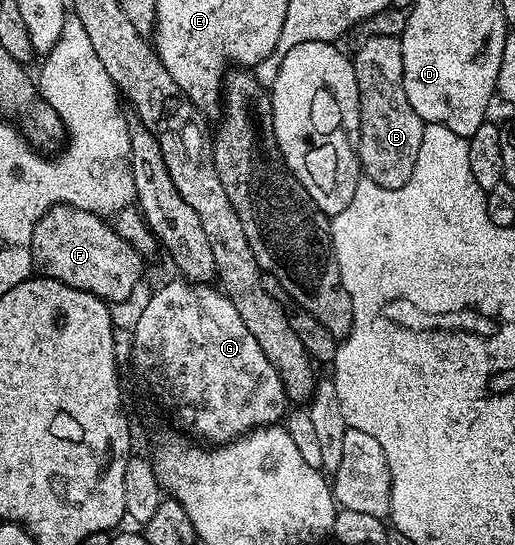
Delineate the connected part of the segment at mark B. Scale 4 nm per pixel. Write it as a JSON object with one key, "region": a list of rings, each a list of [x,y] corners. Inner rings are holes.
{"region":[[[400,37],[370,38],[355,49],[352,65],[360,95],[360,135],[356,140],[356,153],[360,155],[363,175],[383,188],[400,187],[408,181],[418,162],[425,125],[406,98]]]}

